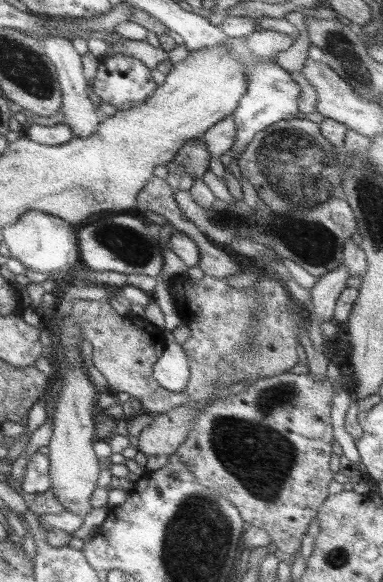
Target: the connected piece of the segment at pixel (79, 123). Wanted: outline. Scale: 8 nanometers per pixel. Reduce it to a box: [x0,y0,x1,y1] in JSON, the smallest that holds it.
[41,37,97,137]

